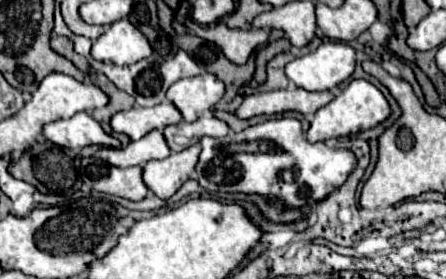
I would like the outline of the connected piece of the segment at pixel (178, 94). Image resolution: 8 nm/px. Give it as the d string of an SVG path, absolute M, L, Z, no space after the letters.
M214 74L182 78L170 86L166 98L182 112L186 122L196 122L224 96L224 84Z

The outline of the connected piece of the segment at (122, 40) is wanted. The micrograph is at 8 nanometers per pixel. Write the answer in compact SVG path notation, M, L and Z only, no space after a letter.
M118 20L92 44L92 58L106 64L134 64L148 58L152 48L146 36L128 20Z

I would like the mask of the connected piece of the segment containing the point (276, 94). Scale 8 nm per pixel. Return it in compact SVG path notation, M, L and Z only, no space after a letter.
M286 88L272 92L254 92L244 98L236 110L238 118L252 118L256 114L282 114L300 112L314 114L318 108L334 100L332 92L308 92L302 88Z

